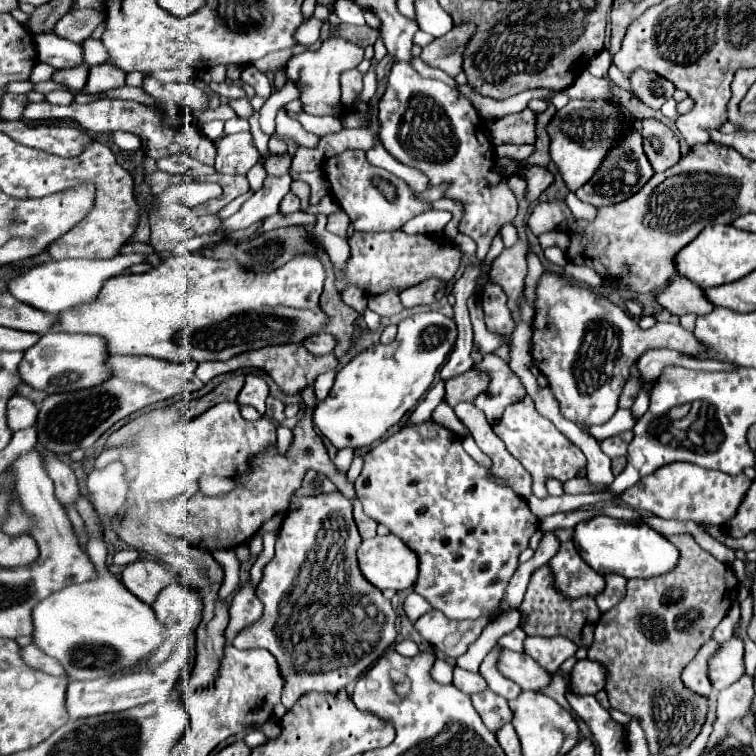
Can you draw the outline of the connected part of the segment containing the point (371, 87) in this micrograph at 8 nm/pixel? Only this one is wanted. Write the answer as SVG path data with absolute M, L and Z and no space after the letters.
M372 58L372 66L370 66L370 70L364 74L364 92L362 92L362 98L364 98L366 102L376 94L376 66L378 66L378 60Z

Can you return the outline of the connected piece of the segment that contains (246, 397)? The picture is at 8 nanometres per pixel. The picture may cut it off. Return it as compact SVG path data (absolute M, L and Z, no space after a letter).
M248 374L246 376L246 384L244 384L242 392L238 394L238 402L254 406L264 416L266 414L264 400L266 400L268 392L270 392L270 388L268 388L266 380L260 374Z

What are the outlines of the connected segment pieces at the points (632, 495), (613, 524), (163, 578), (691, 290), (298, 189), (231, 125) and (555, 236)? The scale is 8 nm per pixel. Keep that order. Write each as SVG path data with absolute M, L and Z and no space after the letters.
M674 462L662 466L650 476L644 476L634 486L624 490L620 496L622 502L635 510L656 514L660 518L676 518L676 520L694 520L700 524L716 524L722 526L736 514L748 486L752 480L744 474L728 476L718 470L706 470L688 462Z
M594 516L574 528L576 550L584 562L600 574L620 574L624 578L652 578L670 572L678 562L678 550L644 522L626 522L610 516Z
M136 560L136 562L132 562L132 564L128 564L124 568L122 582L142 602L152 604L156 600L156 596L160 594L160 590L166 588L168 584L172 584L174 578L158 562L152 562L152 560Z
M674 276L670 284L656 294L656 302L676 316L708 314L714 310L714 306L704 298L704 292L680 276Z
M292 182L292 192L298 194L302 200L302 212L308 210L308 198L310 198L310 186L306 182Z
M234 116L232 120L228 120L228 122L226 122L224 132L226 132L226 134L236 134L236 132L242 132L242 130L248 130L248 128L250 128L250 126L248 126L248 122L246 122L244 118Z
M553 231L540 235L539 243L543 250L551 246L558 246L562 250L566 250L569 244L569 236L566 233Z

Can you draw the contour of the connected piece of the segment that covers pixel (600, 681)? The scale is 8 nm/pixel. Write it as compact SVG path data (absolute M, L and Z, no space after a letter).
M580 660L574 664L570 676L568 676L568 690L572 694L596 694L600 688L604 688L604 676L606 670L592 660Z

